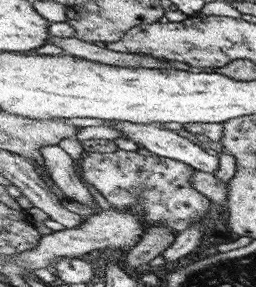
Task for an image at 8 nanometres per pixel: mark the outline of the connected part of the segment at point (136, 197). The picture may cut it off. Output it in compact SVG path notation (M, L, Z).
M117 149L115 152L83 151L79 160L81 178L91 184L97 192L114 208L129 210L131 206L141 206L143 210L143 228L165 226L177 235L187 230L193 222L199 222L207 216L211 208L211 199L193 187L191 176L196 169L185 161L164 156L144 156L137 151Z

